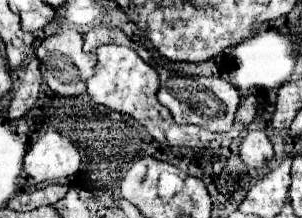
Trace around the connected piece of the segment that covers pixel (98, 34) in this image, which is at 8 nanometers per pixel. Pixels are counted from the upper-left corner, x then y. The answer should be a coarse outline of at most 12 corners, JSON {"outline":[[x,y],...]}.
{"outline":[[92,28],[84,34],[84,50],[130,40],[118,28]]}

